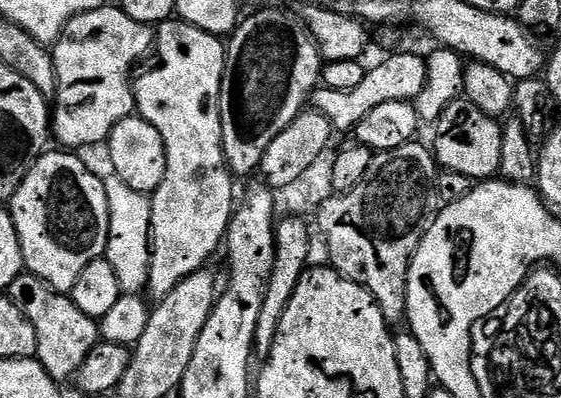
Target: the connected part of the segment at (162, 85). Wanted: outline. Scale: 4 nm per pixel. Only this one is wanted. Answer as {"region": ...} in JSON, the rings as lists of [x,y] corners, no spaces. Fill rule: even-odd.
{"region":[[[172,20],[169,22],[160,22],[154,31],[155,45],[153,47],[154,57],[159,57],[159,63],[152,70],[147,70],[143,75],[136,77],[133,82],[135,91],[135,104],[137,107],[138,117],[144,118],[149,124],[153,124],[153,128],[157,128],[157,132],[161,132],[161,140],[165,144],[165,156],[167,157],[167,167],[165,168],[165,180],[161,180],[161,184],[156,188],[155,193],[150,195],[151,200],[151,263],[149,264],[149,280],[147,281],[146,293],[152,294],[154,301],[159,303],[164,301],[167,296],[183,280],[189,276],[193,276],[197,271],[204,269],[208,265],[207,262],[215,254],[215,249],[224,245],[227,237],[227,225],[231,223],[233,207],[236,205],[235,186],[231,169],[225,165],[223,160],[223,137],[221,136],[221,108],[219,101],[221,100],[221,84],[223,83],[223,73],[227,67],[227,48],[224,39],[218,34],[210,34],[201,28],[197,28],[193,24],[182,20]]]}

